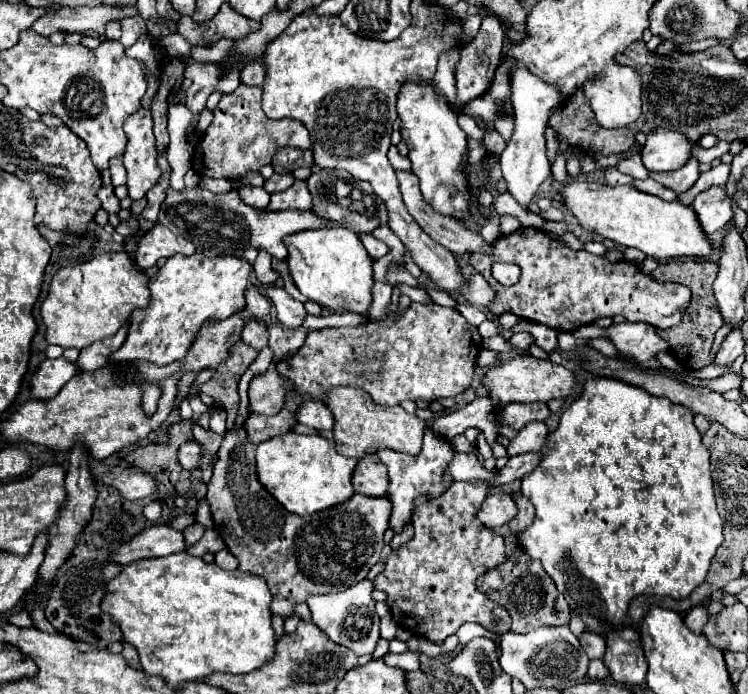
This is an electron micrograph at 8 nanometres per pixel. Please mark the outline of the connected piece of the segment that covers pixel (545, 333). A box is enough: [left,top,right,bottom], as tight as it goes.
[514,320,558,352]

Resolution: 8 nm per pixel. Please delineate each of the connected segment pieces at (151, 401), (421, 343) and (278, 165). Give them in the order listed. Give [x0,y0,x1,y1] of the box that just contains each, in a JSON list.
[[140,382,161,414],[244,302,482,442],[272,147,314,174]]

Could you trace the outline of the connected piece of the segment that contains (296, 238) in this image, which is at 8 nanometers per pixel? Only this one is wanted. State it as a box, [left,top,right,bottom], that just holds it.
[288,228,374,316]

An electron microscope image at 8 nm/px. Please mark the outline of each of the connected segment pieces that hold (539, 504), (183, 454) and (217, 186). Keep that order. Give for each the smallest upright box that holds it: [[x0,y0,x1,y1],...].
[[520,378,724,634],[178,442,202,470],[200,178,234,194]]

